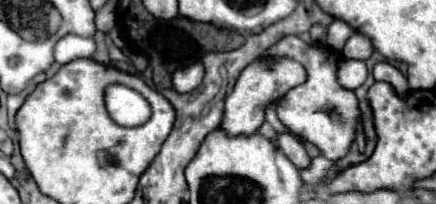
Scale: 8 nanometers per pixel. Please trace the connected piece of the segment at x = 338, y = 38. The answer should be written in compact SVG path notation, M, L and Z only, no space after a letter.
M332 20L328 26L328 38L326 38L326 46L340 52L346 44L346 40L354 34L352 26L348 26L344 20Z

